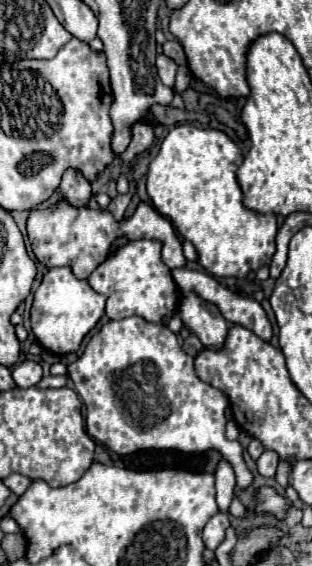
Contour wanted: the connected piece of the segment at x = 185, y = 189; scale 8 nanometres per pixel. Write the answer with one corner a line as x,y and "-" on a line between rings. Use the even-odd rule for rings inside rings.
177,125
173,127
161,143
157,157
149,163
147,173
147,193
151,197
153,207
173,221
177,233
189,239
197,253
199,265
205,267
207,273
217,277
237,277
243,279
247,273
269,265
275,253
275,235
277,235
277,217
275,215
259,215
243,207
241,187
235,179
237,169
241,167
243,155
241,149
217,129
199,129
195,125

